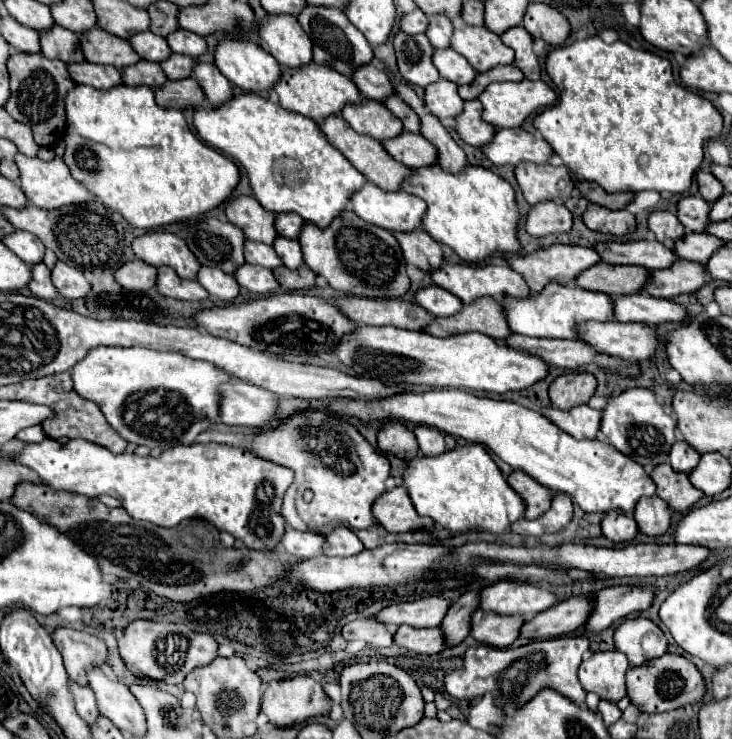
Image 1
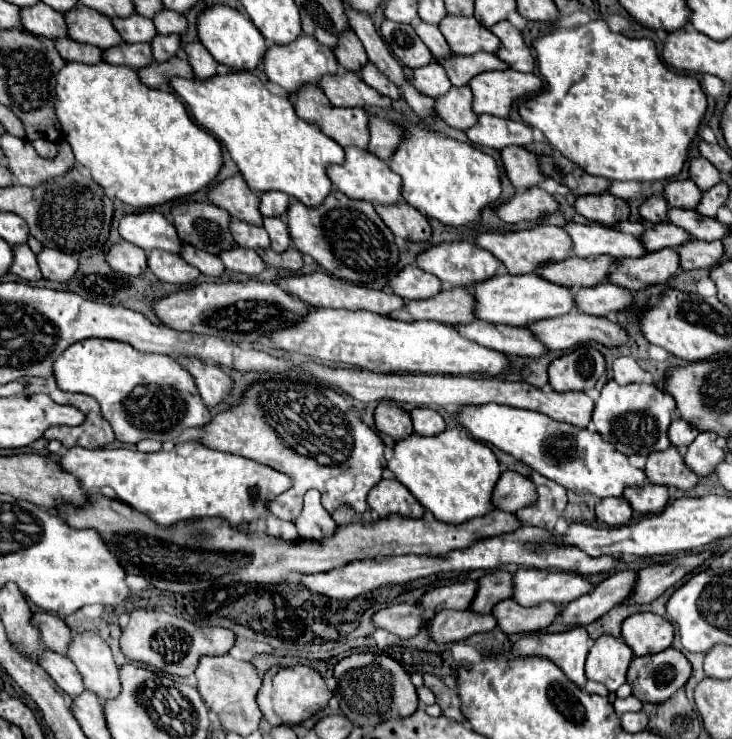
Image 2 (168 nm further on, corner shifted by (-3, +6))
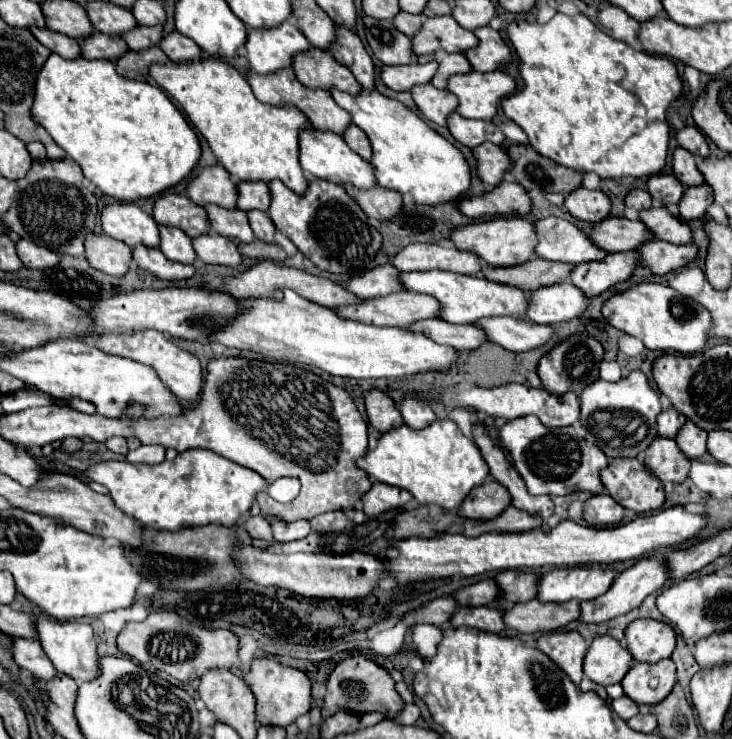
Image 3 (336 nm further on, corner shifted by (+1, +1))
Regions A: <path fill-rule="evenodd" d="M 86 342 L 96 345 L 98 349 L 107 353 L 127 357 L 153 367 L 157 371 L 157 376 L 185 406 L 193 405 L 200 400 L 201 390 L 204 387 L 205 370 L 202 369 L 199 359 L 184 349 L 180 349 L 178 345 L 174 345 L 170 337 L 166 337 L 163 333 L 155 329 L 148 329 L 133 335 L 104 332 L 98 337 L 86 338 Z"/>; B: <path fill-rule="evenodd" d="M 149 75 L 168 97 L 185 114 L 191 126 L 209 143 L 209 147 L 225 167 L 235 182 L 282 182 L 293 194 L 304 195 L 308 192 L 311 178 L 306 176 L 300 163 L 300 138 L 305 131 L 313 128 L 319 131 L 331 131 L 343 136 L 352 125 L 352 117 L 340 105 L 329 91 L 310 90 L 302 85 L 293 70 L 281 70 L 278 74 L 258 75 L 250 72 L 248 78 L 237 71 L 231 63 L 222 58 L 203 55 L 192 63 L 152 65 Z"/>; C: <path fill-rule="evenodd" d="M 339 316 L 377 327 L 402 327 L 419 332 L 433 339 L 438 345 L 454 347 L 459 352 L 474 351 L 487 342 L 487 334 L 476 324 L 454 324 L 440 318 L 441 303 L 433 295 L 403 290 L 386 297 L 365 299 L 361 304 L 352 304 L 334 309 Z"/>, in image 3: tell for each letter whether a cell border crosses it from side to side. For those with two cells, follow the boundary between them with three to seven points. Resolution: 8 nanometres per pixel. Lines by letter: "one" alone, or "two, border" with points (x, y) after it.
A: one
B: two, border (247, 78), (250, 88), (260, 100), (278, 106), (291, 104), (300, 110), (314, 127)
C: two, border (439, 318), (422, 319), (408, 328)

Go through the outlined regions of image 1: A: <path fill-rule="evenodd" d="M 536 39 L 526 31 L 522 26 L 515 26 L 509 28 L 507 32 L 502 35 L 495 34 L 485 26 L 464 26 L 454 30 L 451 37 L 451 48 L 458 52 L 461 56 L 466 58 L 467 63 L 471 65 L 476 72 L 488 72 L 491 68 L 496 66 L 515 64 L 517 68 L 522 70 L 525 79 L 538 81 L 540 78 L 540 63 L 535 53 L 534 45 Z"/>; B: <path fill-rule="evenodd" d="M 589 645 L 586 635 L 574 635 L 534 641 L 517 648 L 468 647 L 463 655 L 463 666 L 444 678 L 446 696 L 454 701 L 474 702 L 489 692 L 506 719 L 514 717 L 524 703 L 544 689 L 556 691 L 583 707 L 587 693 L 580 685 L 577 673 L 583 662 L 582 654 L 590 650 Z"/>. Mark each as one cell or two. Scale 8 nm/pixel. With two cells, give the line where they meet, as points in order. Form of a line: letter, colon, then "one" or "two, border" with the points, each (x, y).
A: two, border (500, 35), (500, 39), (513, 51), (514, 63)
B: one

